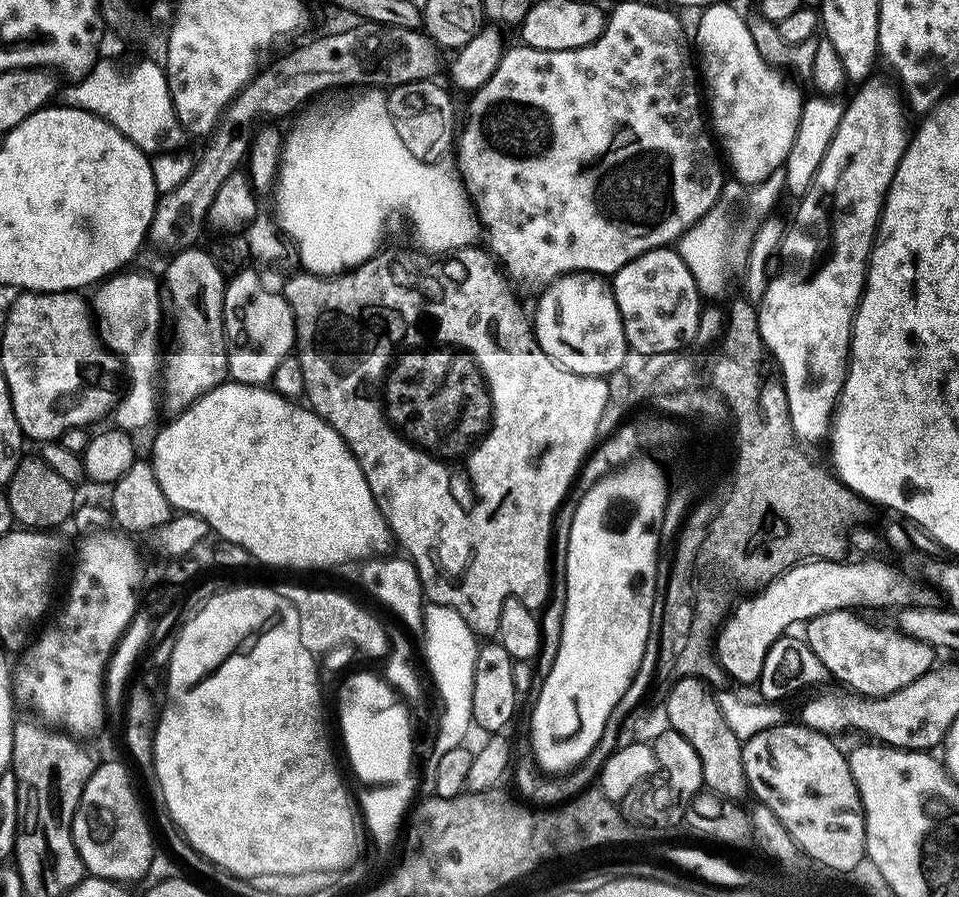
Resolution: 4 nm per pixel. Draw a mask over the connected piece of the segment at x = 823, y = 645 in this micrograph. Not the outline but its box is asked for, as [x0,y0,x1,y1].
[806,610,934,696]

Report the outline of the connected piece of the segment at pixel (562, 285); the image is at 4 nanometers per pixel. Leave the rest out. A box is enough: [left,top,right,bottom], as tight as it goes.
[534,274,630,378]

